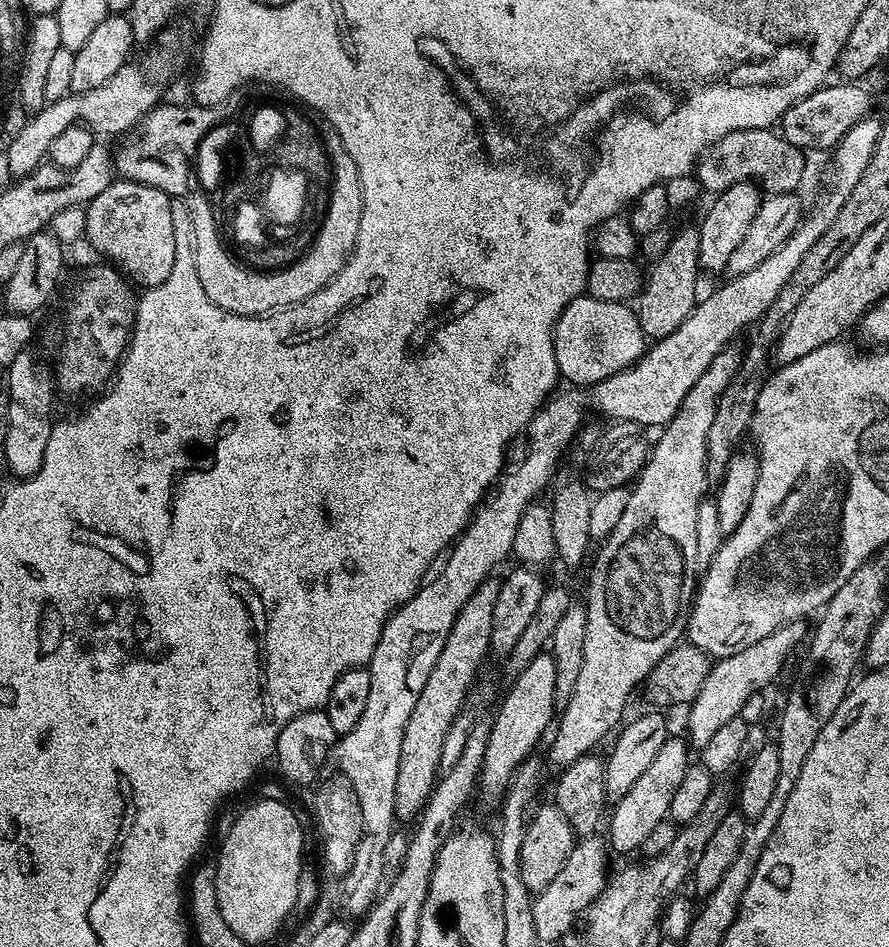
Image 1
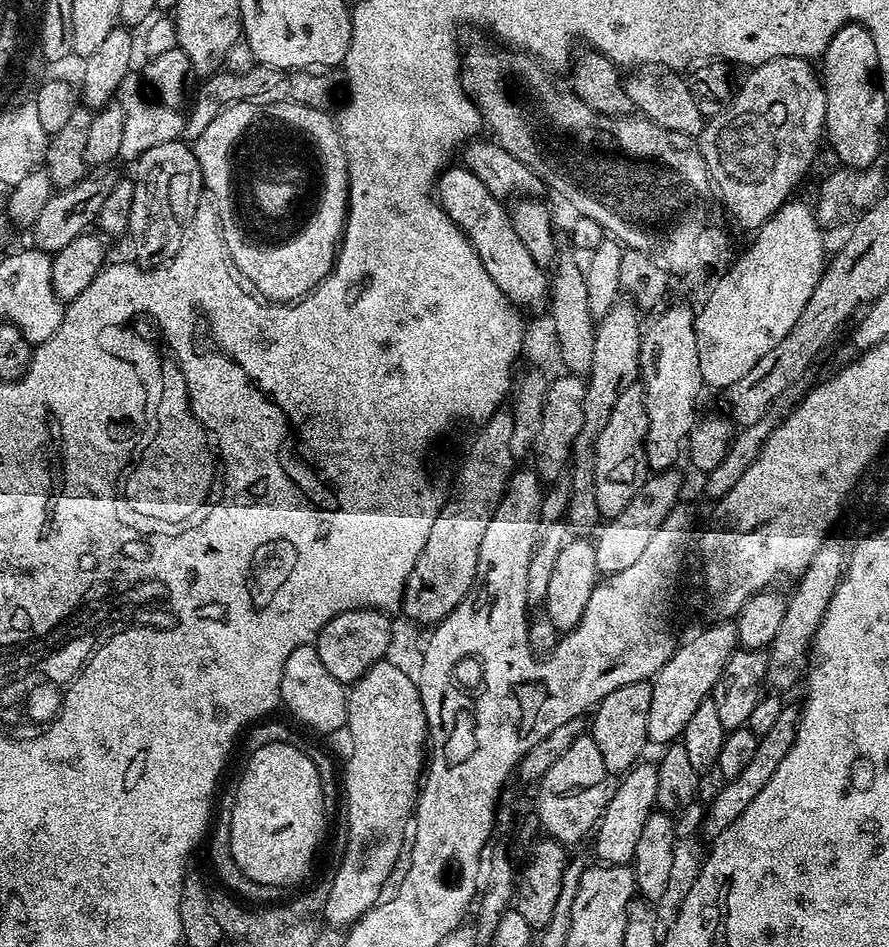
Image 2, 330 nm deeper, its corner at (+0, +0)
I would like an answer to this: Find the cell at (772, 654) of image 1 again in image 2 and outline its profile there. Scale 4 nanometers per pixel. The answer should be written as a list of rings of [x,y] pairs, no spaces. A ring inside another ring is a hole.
[[[637,763],[632,771],[623,773],[619,777],[620,785],[611,789],[608,805],[594,829],[596,852],[600,855],[597,857],[601,861],[609,864],[628,864],[638,847],[638,838],[646,827],[646,818],[650,818],[650,814],[657,807],[658,770],[655,763],[644,763]]]

